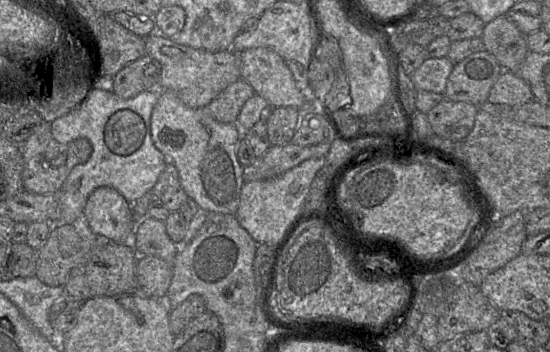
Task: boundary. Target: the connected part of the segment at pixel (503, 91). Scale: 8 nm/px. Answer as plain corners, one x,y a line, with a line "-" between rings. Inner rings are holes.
503,70
488,96
488,103
519,106
533,100
530,86
517,74

